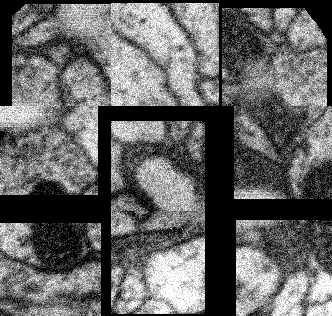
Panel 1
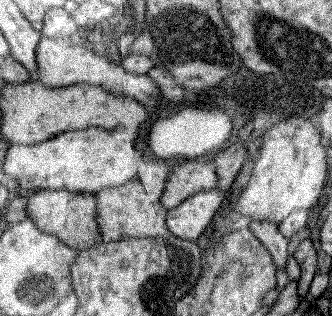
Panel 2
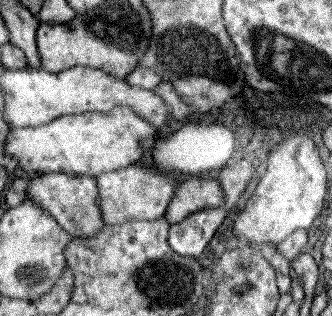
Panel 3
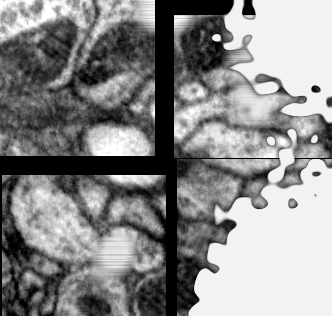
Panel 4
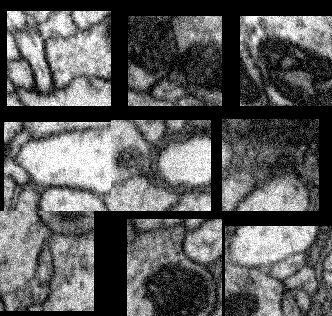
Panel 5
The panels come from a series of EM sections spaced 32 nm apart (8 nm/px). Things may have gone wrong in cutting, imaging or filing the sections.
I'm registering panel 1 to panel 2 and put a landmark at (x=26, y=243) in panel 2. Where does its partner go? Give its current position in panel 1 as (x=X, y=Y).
(x=41, y=81)

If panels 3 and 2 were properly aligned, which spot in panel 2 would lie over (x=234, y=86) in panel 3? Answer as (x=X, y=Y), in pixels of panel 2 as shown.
(x=232, y=70)

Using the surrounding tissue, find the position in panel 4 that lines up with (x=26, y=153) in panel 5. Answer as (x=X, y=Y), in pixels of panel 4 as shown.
(x=316, y=152)

